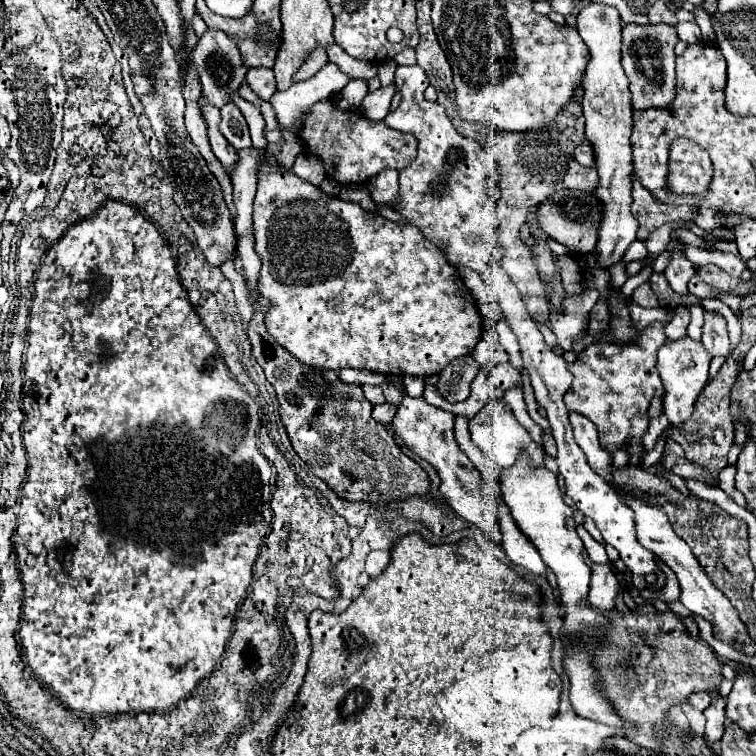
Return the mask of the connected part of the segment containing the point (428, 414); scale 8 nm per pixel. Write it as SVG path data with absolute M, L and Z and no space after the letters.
M407 394L403 396L399 410L393 418L393 430L405 440L405 444L423 460L427 460L439 474L441 484L439 492L445 496L447 504L453 508L457 516L463 520L471 522L479 530L487 534L487 538L495 544L501 542L501 532L499 532L499 518L497 512L485 512L485 500L479 492L479 482L481 474L473 466L473 462L465 456L465 452L459 448L453 436L453 414L445 412L437 406L427 404L423 398L409 398Z

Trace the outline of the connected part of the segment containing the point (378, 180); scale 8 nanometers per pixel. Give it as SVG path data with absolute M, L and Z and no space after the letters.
M383 168L377 176L365 182L365 188L371 192L375 202L383 202L393 208L397 200L397 170Z

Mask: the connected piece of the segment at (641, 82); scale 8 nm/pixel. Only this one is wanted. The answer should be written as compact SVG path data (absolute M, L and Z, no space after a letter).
M627 24L623 28L623 50L621 62L625 76L629 78L631 108L647 110L653 102L663 102L667 108L675 96L675 44L679 42L677 30L669 24Z

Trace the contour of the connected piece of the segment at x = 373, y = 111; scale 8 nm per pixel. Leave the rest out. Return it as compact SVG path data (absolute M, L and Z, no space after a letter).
M389 86L389 88L379 88L375 90L373 94L367 94L361 102L361 112L365 118L373 120L373 122L379 122L385 118L385 114L389 112L389 104L391 104L391 98L395 94L395 86Z

